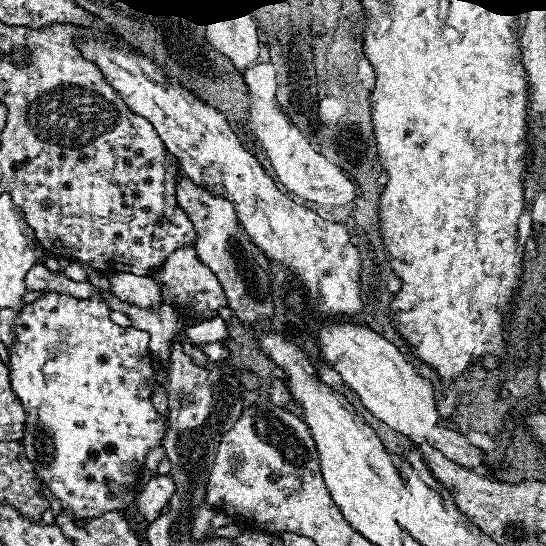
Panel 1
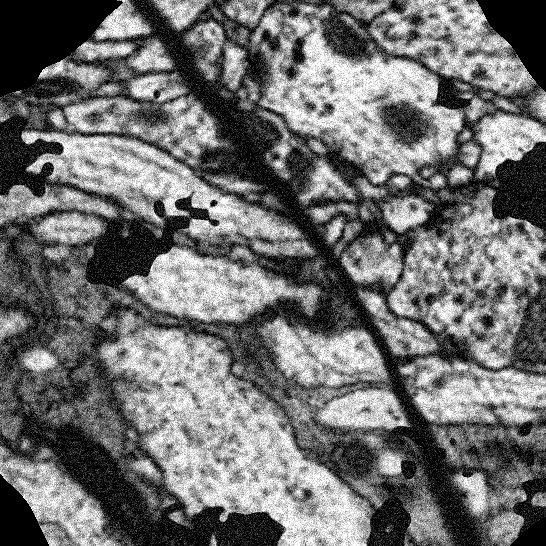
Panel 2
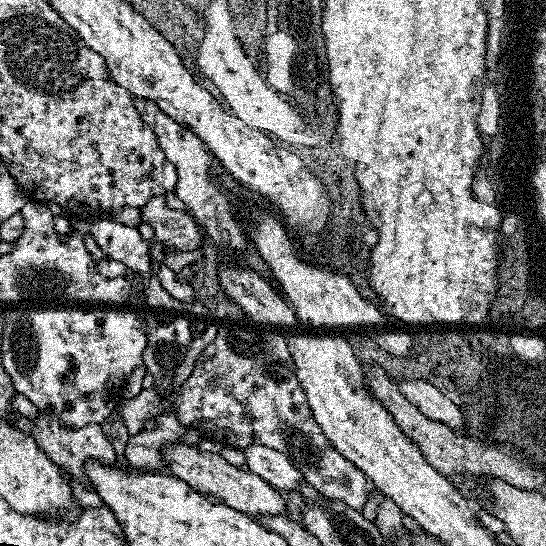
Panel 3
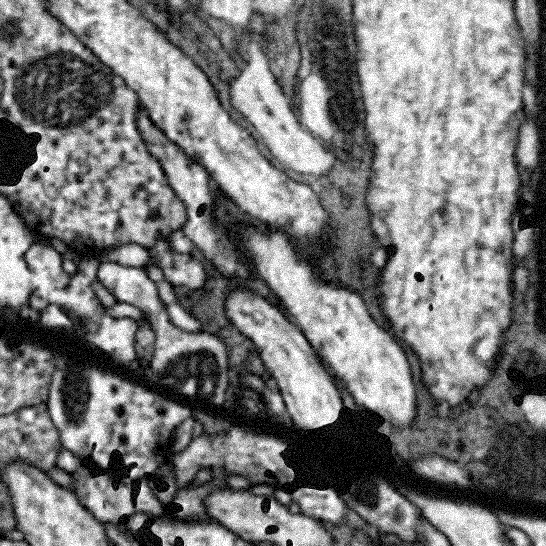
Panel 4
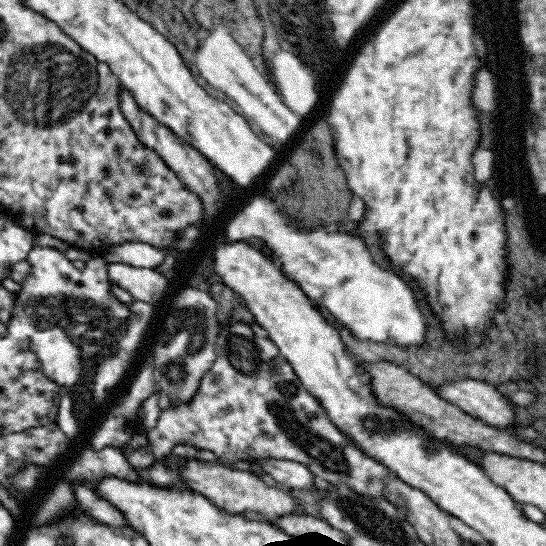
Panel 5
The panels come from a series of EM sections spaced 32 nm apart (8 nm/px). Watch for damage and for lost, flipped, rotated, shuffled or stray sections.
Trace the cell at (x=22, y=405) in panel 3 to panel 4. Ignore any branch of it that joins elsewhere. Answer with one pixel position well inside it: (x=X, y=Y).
(x=65, y=459)

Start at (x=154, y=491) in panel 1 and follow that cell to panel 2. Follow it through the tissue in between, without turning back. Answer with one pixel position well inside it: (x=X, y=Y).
(x=235, y=61)

